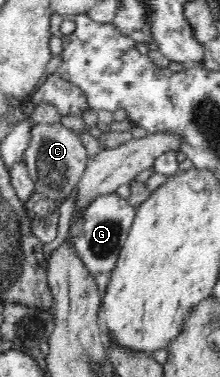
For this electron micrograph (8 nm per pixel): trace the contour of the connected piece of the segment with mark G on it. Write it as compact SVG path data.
M115 192L111 195L101 195L89 203L89 207L83 211L83 215L70 226L66 241L72 245L76 254L83 260L85 268L93 277L99 273L111 275L115 270L119 251L129 235L135 215L136 209L129 204L128 199L119 197Z

